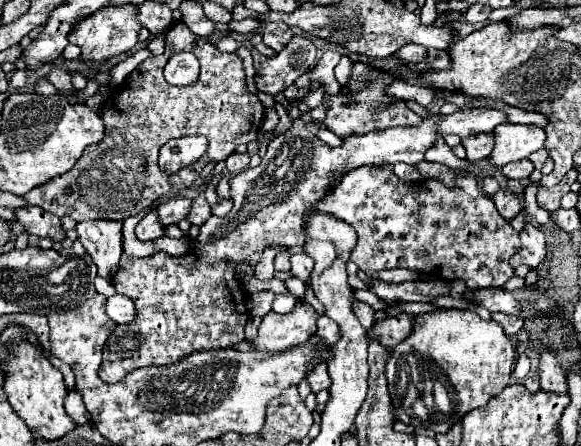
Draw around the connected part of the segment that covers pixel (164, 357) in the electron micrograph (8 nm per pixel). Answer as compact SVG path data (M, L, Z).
M469 108L469 110L459 110L443 120L423 120L415 128L387 128L387 130L375 130L371 134L363 136L351 136L343 140L343 146L339 148L329 148L325 142L321 142L315 132L309 126L297 126L287 130L285 134L275 136L269 146L265 156L261 158L261 164L255 168L243 170L243 174L237 174L229 180L231 194L233 194L233 210L225 218L211 216L203 226L199 236L193 240L193 248L189 254L179 257L169 256L167 252L155 252L147 258L135 258L123 254L121 264L119 264L119 274L113 278L113 286L119 294L129 296L135 302L135 308L139 310L139 318L131 324L121 324L115 328L115 332L109 336L105 350L103 350L103 364L99 368L99 376L103 382L115 384L121 382L129 372L141 368L141 366L163 366L163 364L173 364L179 362L183 356L195 352L195 350L211 350L211 348L229 348L233 344L239 344L245 340L243 328L245 322L249 320L247 314L247 294L235 280L235 264L241 260L249 260L251 264L257 264L265 240L277 242L283 246L301 246L305 240L303 232L303 218L305 212L325 196L325 190L331 182L331 178L337 174L341 178L349 170L357 166L381 166L381 164L395 164L395 162L405 162L415 166L417 162L423 160L425 152L433 146L435 142L435 132L441 132L443 136L447 134L457 134L461 138L471 136L471 134L481 134L481 132L493 132L495 126L501 122L507 122L507 114L503 110L495 108Z

